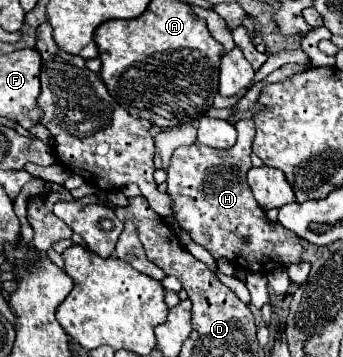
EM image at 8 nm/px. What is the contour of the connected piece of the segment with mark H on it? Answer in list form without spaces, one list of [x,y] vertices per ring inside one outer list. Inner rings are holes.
[[[253,120],[235,124],[237,142],[227,150],[209,146],[181,146],[171,156],[167,168],[167,194],[173,200],[173,216],[179,226],[189,232],[191,240],[203,246],[215,260],[225,258],[249,272],[269,274],[301,260],[301,238],[285,232],[281,226],[271,226],[265,212],[257,206],[251,188],[245,180],[251,164],[251,142],[255,136]]]

